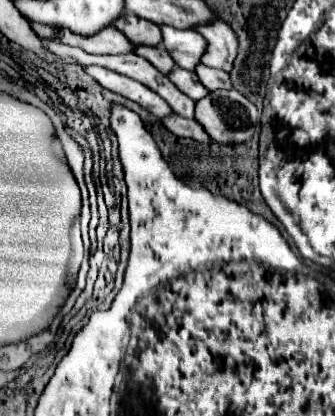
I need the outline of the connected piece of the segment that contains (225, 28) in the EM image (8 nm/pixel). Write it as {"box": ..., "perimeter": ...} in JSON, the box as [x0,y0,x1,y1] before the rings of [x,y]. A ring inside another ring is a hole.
{"box":[194,19,238,71],"perimeter":[[[214,19],[212,23],[196,25],[194,31],[204,35],[206,43],[208,43],[206,53],[202,55],[202,63],[208,67],[214,67],[214,69],[230,71],[232,63],[236,59],[236,49],[238,49],[238,41],[236,41],[236,35],[230,29],[230,25]]]}

